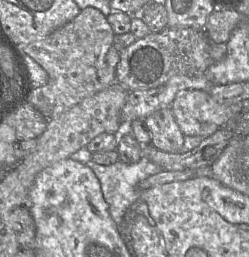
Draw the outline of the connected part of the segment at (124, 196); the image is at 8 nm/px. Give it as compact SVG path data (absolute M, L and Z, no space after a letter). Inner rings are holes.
M143 157L135 164L118 161L103 166L91 161L87 165L100 182L103 197L116 225L121 224L127 210L140 197L142 192L139 190L139 183L164 171L160 166Z

